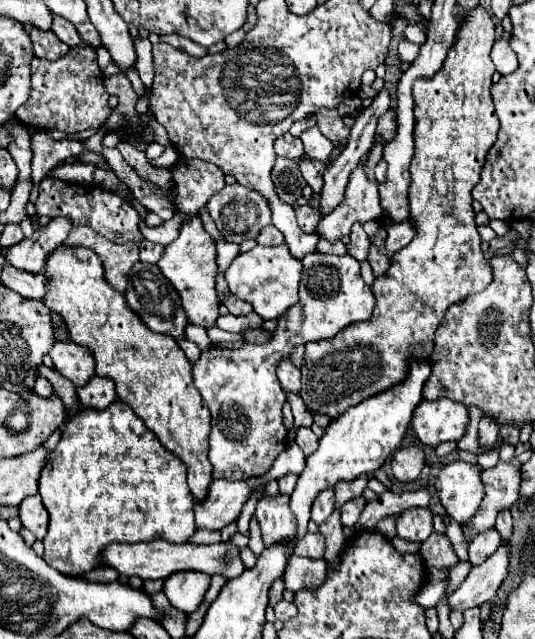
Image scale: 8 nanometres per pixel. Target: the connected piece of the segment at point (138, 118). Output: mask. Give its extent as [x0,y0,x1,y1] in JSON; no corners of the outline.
[102,73,154,145]

